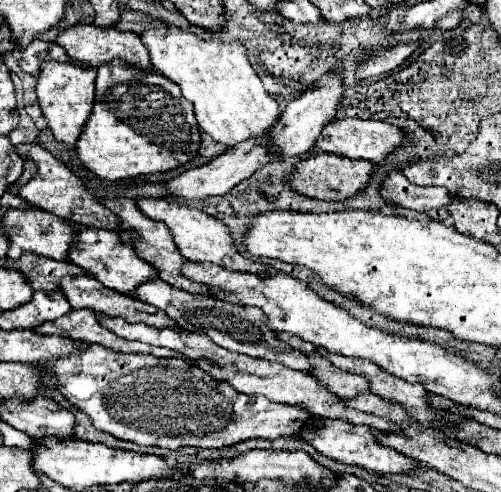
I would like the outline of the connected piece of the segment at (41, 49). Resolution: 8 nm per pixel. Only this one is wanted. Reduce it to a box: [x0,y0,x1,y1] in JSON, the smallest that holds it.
[19,40,73,76]

